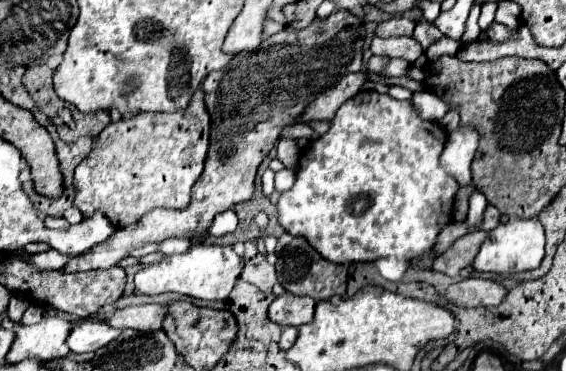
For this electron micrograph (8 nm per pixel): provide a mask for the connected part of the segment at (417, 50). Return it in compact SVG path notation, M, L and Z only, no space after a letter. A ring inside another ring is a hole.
M374 37L372 43L370 43L370 51L372 51L372 55L406 57L406 61L414 63L416 61L414 57L422 53L422 47L414 47L414 45L418 45L418 43L414 39L410 39L410 37L404 37L402 41L400 41L400 37L388 37L388 39ZM408 57L412 57L412 59L408 59Z

